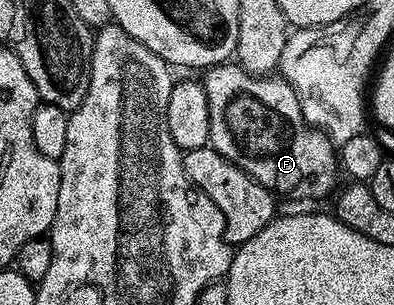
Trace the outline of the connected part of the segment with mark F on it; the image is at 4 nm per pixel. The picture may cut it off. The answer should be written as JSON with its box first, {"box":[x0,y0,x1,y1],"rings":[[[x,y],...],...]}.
{"box":[202,61,337,199],"rings":[[[232,61],[221,63],[219,67],[209,67],[203,75],[202,82],[210,111],[208,142],[218,154],[226,157],[226,161],[245,171],[254,181],[258,181],[258,185],[280,197],[293,195],[296,199],[324,199],[337,190],[337,148],[323,131],[304,122],[298,97],[284,78],[249,75]]]}

